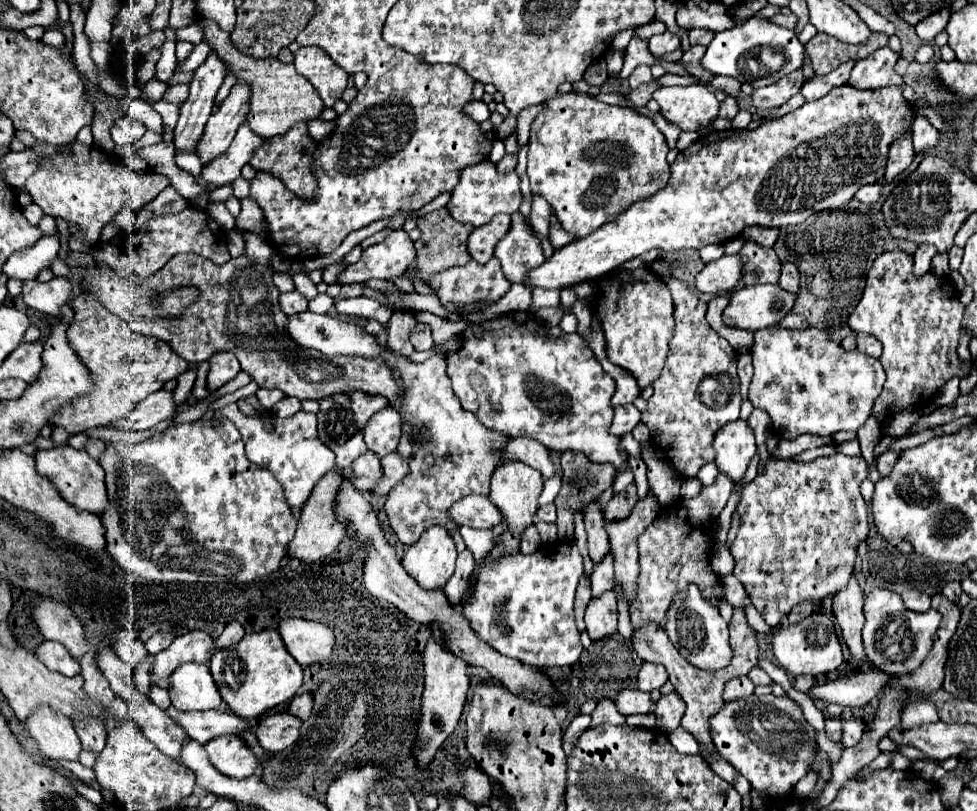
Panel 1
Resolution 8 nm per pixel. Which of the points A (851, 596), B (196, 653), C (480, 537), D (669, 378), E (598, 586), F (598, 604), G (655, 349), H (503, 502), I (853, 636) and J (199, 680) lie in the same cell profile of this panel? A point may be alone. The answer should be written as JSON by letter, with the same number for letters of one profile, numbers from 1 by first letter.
{"A":1,"B":2,"C":3,"D":4,"E":5,"F":6,"G":7,"H":8,"I":1,"J":9}

